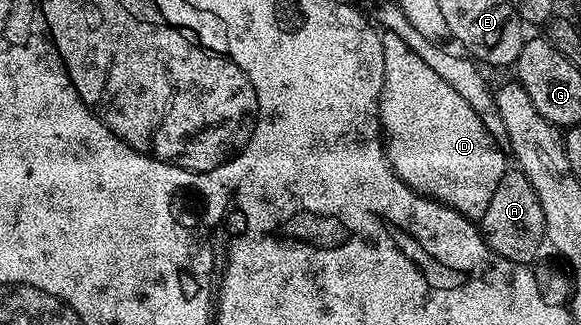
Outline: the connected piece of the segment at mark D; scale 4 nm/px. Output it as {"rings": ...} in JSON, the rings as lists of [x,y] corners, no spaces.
{"rings":[[[382,32],[381,42],[385,78],[377,116],[381,122],[385,155],[393,174],[421,196],[432,197],[440,205],[459,211],[470,221],[480,222],[491,203],[491,195],[495,195],[495,187],[499,187],[499,179],[503,179],[505,174],[506,150],[497,144],[487,127],[483,127],[483,119],[475,115],[475,107],[470,107],[437,72],[427,67],[427,63],[423,63],[423,59],[419,59],[419,55],[399,39],[399,35]]]}

